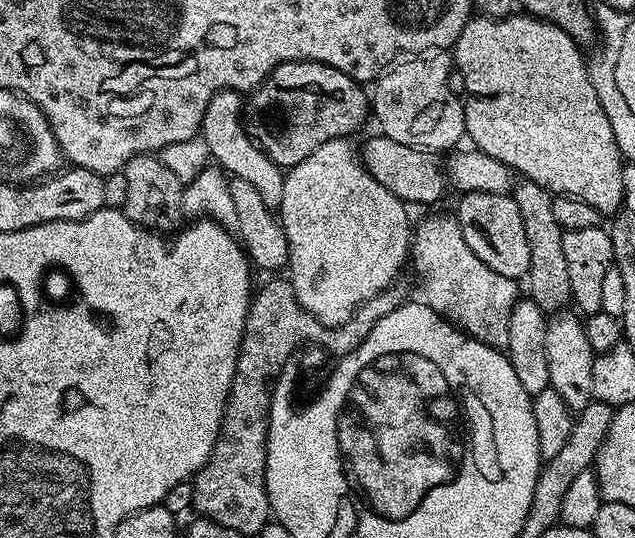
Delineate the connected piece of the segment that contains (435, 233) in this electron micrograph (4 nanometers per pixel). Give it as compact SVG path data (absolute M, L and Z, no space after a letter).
M451 216L428 217L420 225L420 230L415 230L414 240L410 245L410 269L416 272L416 281L420 284L419 300L429 305L431 309L456 328L468 334L475 341L485 341L487 345L500 347L508 340L508 324L510 311L516 306L517 282L506 275L498 275L498 271L490 271L470 247L466 247L460 227Z

